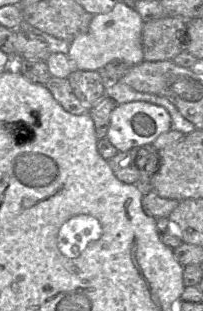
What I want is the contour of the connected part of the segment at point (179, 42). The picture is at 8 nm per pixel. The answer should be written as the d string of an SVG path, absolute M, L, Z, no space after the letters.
M166 16L146 22L142 27L144 61L172 61L187 51L187 46L187 21L181 18Z

